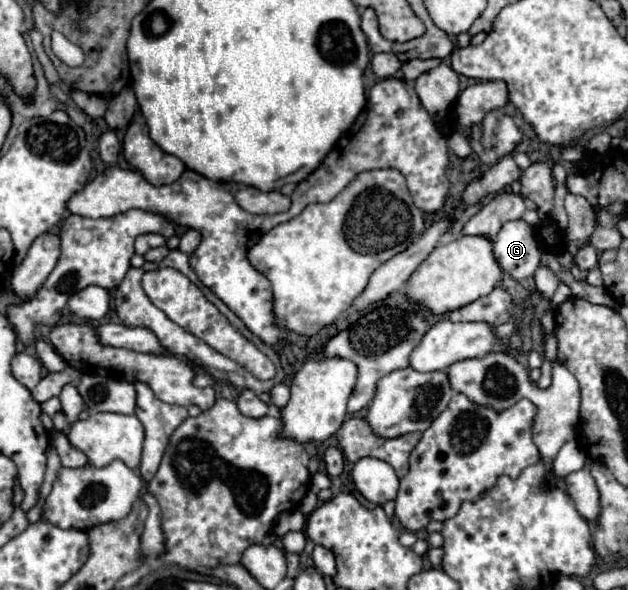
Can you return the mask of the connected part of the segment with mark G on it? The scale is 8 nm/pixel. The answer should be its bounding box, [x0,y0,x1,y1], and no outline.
[493,221,539,279]

